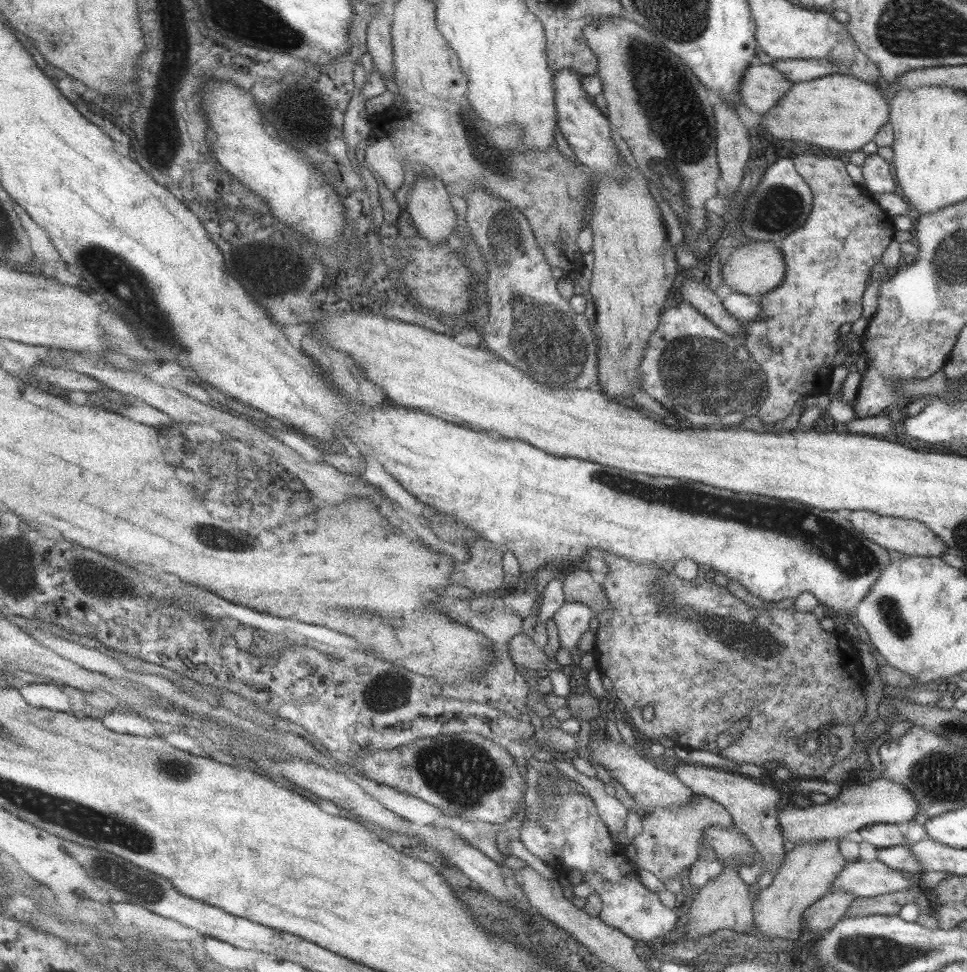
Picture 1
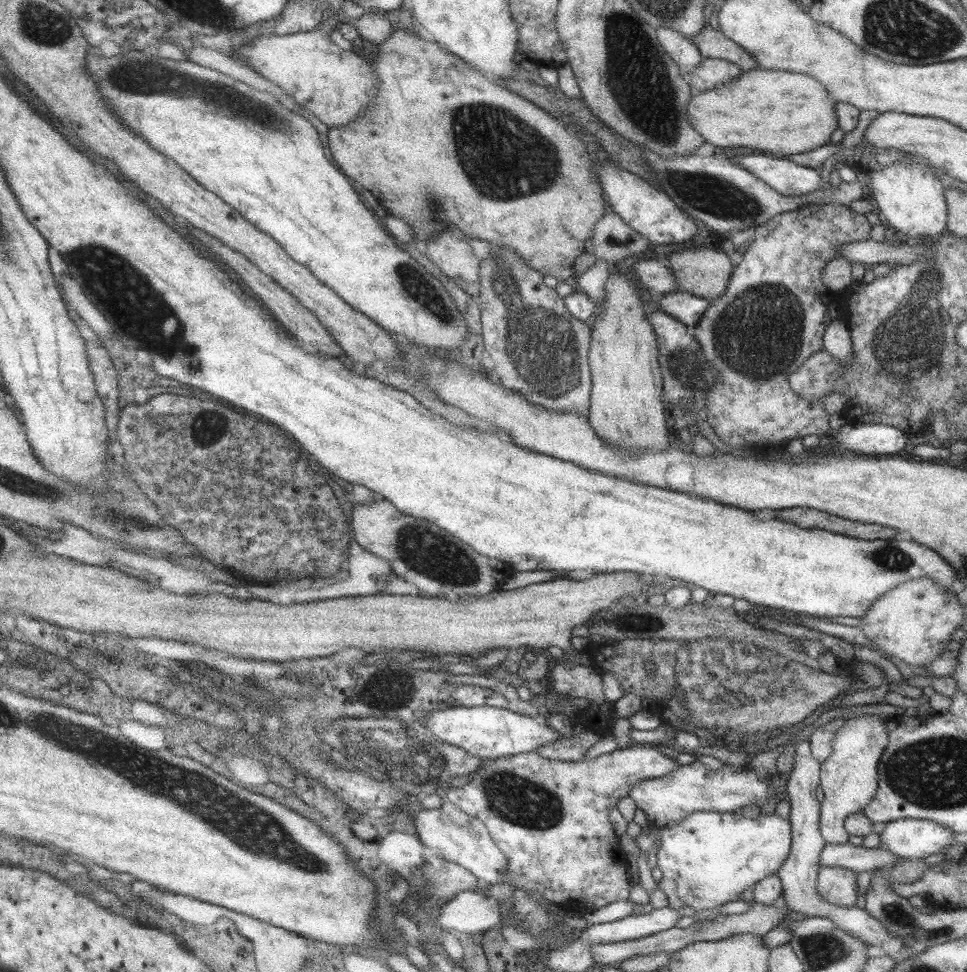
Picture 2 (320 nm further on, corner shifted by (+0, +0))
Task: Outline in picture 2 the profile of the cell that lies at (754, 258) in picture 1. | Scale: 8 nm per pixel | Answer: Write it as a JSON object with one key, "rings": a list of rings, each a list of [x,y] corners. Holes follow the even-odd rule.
{"rings":[[[713,248],[671,252],[666,257],[677,290],[709,300],[714,300],[725,290],[733,268],[727,255]]]}

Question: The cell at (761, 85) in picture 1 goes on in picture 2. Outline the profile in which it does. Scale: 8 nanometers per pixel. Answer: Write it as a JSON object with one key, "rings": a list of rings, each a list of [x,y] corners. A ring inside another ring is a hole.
{"rings":[[[703,57],[684,77],[693,91],[704,91],[734,79],[742,70],[728,60]]]}

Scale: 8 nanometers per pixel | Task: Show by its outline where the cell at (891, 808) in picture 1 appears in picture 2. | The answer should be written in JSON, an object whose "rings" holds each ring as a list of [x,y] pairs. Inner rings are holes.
{"rings":[[[703,810],[699,812],[694,812],[688,814],[680,824],[676,824],[671,828],[661,827],[657,828],[655,826],[651,827],[651,832],[653,836],[659,836],[660,846],[657,849],[656,856],[656,866],[661,871],[661,878],[656,880],[656,888],[658,888],[666,896],[666,906],[672,908],[673,910],[678,910],[680,908],[692,908],[695,913],[701,912],[702,910],[711,910],[715,906],[720,904],[725,904],[730,900],[739,900],[740,894],[751,885],[754,885],[759,879],[765,878],[768,875],[775,874],[776,871],[781,867],[785,857],[789,854],[790,844],[791,844],[791,829],[790,824],[787,819],[777,817],[777,815],[772,814],[759,814],[757,818],[745,818],[739,812],[731,813],[720,813],[720,812],[705,812]]]}

